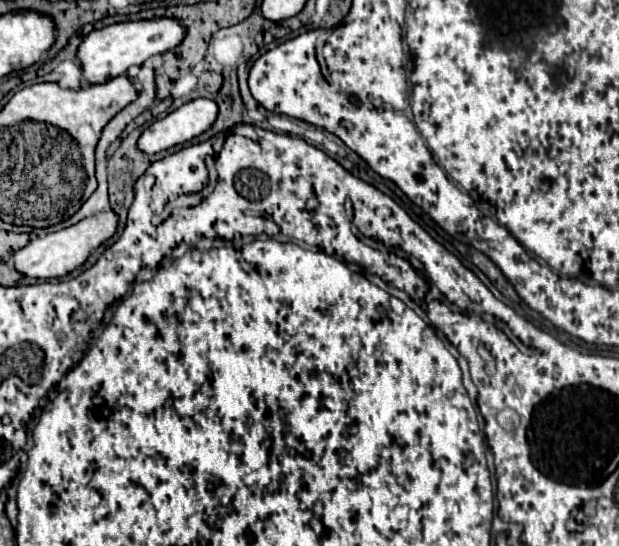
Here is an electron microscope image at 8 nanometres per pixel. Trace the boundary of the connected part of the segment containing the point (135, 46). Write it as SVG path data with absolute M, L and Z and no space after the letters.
M171 18L123 22L87 34L77 48L77 60L87 84L103 84L125 74L129 66L141 66L147 58L173 50L175 46L179 46L181 40L183 26L179 26L179 22L171 22Z

